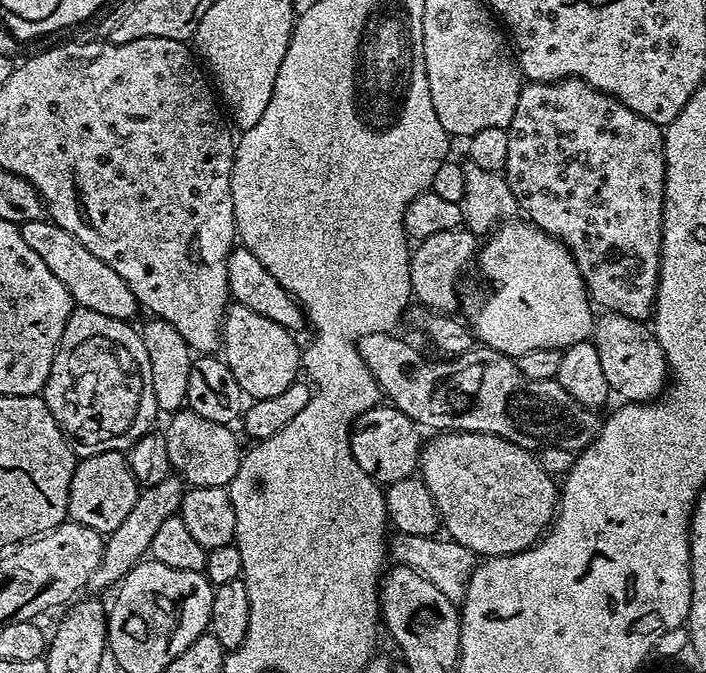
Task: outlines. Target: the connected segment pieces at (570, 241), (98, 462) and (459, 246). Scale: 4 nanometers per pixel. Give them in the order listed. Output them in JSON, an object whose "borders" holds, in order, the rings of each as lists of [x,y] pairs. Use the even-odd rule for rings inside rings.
{"borders":[[[[569,78],[554,80],[550,84],[525,83],[520,89],[518,106],[514,109],[514,118],[507,130],[510,146],[506,150],[506,166],[502,169],[502,175],[514,194],[519,211],[531,223],[553,236],[555,240],[561,240],[568,247],[584,278],[584,284],[588,287],[589,297],[597,309],[603,310],[605,313],[617,312],[620,316],[629,316],[638,321],[651,317],[656,303],[656,287],[660,281],[664,179],[668,165],[664,157],[664,133],[661,125],[650,122],[650,118],[642,118],[642,114],[630,110],[621,100],[599,92],[585,80]]],[[[113,450],[84,456],[77,463],[70,482],[68,515],[73,524],[90,526],[90,530],[107,534],[118,530],[118,526],[122,526],[126,514],[134,510],[137,495],[138,485],[128,465],[128,457],[123,451]]],[[[461,226],[454,230],[442,230],[442,234],[430,234],[430,238],[419,241],[410,252],[410,282],[412,295],[419,303],[436,312],[455,313],[456,287],[460,284],[460,275],[468,268],[468,263],[478,256],[477,233]]]]}

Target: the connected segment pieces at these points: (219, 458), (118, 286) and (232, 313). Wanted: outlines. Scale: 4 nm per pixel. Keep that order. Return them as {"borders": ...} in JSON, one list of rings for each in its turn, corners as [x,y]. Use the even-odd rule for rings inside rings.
{"borders":[[[[190,410],[171,413],[167,417],[168,428],[163,429],[166,438],[166,454],[170,454],[172,472],[185,485],[193,488],[218,487],[227,489],[228,483],[238,474],[242,447],[229,425],[210,422],[202,414]]],[[[48,218],[21,224],[20,233],[30,250],[34,250],[34,254],[38,254],[38,258],[42,258],[46,266],[50,266],[54,278],[58,278],[58,282],[62,282],[62,286],[70,290],[73,305],[98,310],[98,314],[106,314],[106,318],[126,321],[133,319],[132,315],[138,312],[138,305],[130,286],[116,271],[110,270],[110,266],[106,266],[102,258],[90,254],[90,250],[86,250],[86,246],[82,246],[82,242],[74,238],[74,234],[66,234],[62,226],[53,224]]],[[[233,303],[225,312],[222,358],[230,366],[234,378],[238,378],[238,386],[242,386],[245,397],[252,400],[274,398],[274,394],[282,394],[286,386],[297,383],[302,372],[302,348],[292,336],[295,335],[278,326],[278,322],[270,322],[270,318],[262,318],[262,314],[254,314],[254,310],[246,310],[241,304]]]]}

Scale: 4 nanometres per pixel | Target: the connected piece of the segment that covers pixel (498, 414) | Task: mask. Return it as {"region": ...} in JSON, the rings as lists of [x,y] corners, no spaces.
{"region":[[[392,332],[366,334],[361,338],[359,346],[362,362],[366,362],[370,374],[374,374],[381,393],[392,407],[402,410],[402,414],[409,416],[421,429],[494,434],[529,450],[558,446],[574,454],[583,452],[598,431],[597,413],[593,409],[584,408],[577,400],[567,399],[556,379],[528,380],[526,374],[518,370],[513,357],[504,356],[493,348],[473,346],[461,356],[427,360],[414,345],[399,340]]]}

